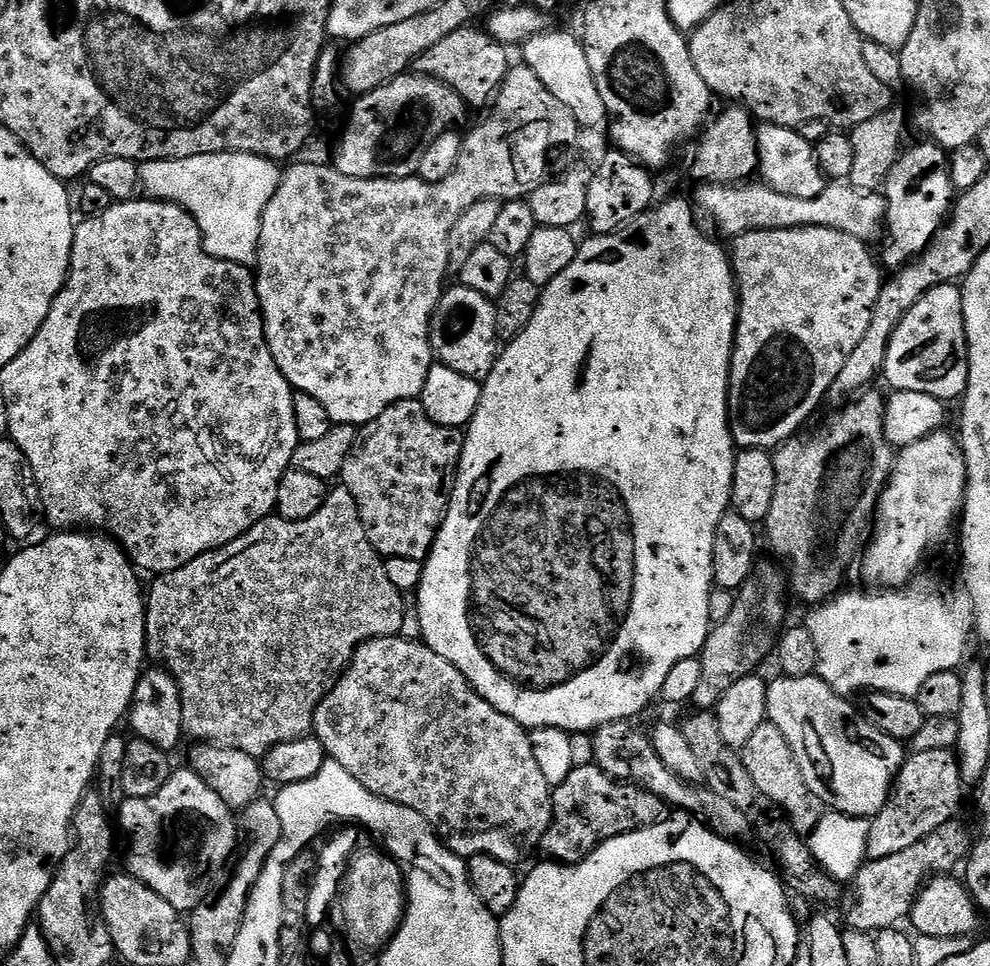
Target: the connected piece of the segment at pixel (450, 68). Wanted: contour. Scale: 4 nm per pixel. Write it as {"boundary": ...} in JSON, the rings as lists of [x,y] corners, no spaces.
{"boundary":[[[469,26],[454,30],[454,34],[442,38],[438,46],[430,46],[418,64],[419,67],[424,67],[421,68],[423,75],[433,76],[453,88],[469,109],[480,108],[483,104],[491,105],[496,93],[504,85],[510,67],[508,52],[509,49],[497,42],[491,32],[480,26]]]}

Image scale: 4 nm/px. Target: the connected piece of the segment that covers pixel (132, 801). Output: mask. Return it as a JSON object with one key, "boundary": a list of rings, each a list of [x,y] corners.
{"boundary":[[[191,770],[173,771],[172,777],[154,794],[134,796],[125,801],[120,808],[118,828],[121,833],[124,831],[128,835],[128,840],[132,843],[132,852],[136,855],[136,861],[130,868],[131,875],[137,876],[162,898],[170,901],[177,912],[191,913],[192,909],[203,904],[213,895],[212,887],[215,886],[220,871],[227,866],[228,859],[230,859],[230,864],[233,857],[237,855],[238,820],[237,817],[236,820],[232,817],[235,816],[233,809],[229,808],[227,801],[220,797],[211,785],[207,784],[198,773]]]}

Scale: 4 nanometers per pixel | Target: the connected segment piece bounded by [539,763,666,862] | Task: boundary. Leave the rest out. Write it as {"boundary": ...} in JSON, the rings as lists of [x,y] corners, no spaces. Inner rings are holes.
{"boundary":[[[581,763],[564,781],[553,787],[552,827],[540,840],[539,846],[539,851],[545,852],[548,855],[545,857],[553,861],[583,860],[610,838],[659,824],[665,815],[666,805],[655,793],[643,786],[608,788],[608,773],[595,763],[592,764]]]}

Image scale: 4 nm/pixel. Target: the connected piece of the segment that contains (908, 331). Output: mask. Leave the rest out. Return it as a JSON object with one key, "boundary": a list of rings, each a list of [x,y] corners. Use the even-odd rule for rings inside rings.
{"boundary":[[[955,283],[940,284],[934,290],[930,290],[902,318],[888,347],[882,376],[885,381],[888,379],[893,384],[891,387],[897,392],[915,390],[945,402],[959,399],[968,391],[970,358],[968,335],[964,329],[964,298],[961,289]]]}

